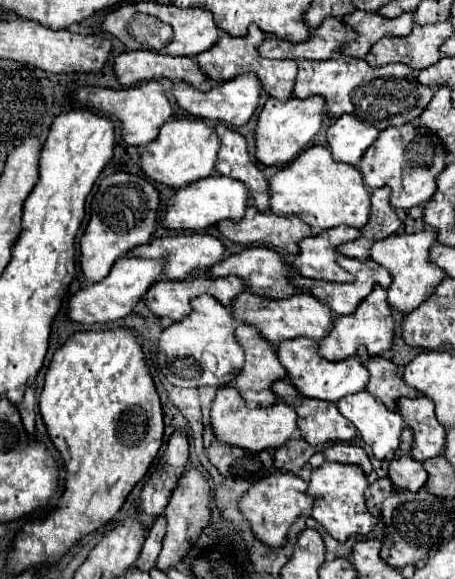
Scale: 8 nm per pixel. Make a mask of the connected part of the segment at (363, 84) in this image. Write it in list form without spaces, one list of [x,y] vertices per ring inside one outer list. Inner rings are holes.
[[[336,56],[326,62],[298,62],[298,76],[292,94],[296,98],[318,94],[326,98],[326,114],[330,118],[352,114],[364,124],[386,130],[388,126],[412,124],[428,106],[434,90],[430,90],[430,86],[422,86],[416,80],[416,74],[404,64],[386,64],[376,68],[364,60]]]

